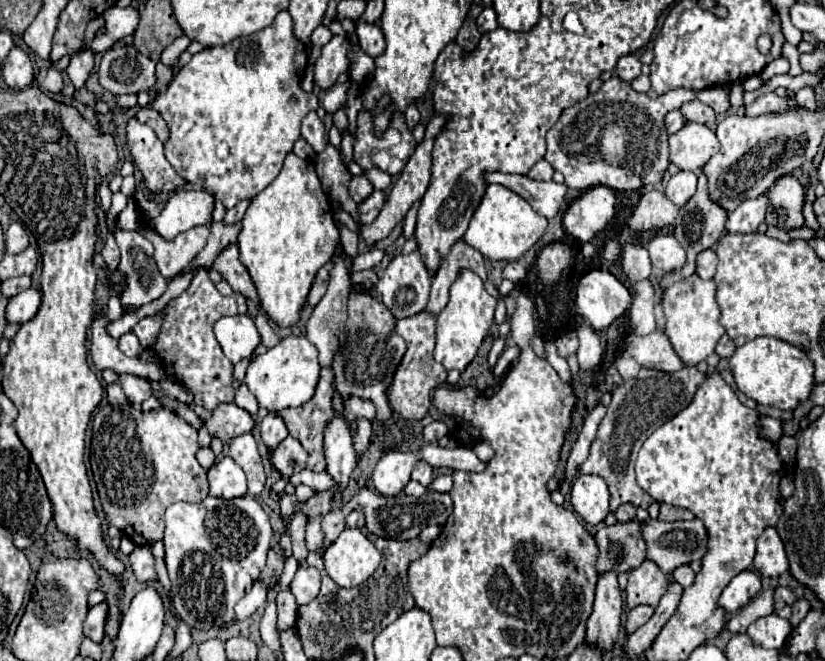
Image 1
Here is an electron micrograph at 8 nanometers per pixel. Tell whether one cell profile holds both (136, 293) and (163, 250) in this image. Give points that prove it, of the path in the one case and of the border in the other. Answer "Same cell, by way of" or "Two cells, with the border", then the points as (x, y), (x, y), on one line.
Two cells, with the border (140, 231), (146, 239), (152, 242), (154, 261), (156, 261), (158, 271), (169, 280)

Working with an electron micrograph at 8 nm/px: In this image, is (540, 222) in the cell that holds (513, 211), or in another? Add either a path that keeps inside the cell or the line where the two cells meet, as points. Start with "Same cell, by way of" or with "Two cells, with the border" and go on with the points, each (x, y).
Same cell, by way of (527, 219)

